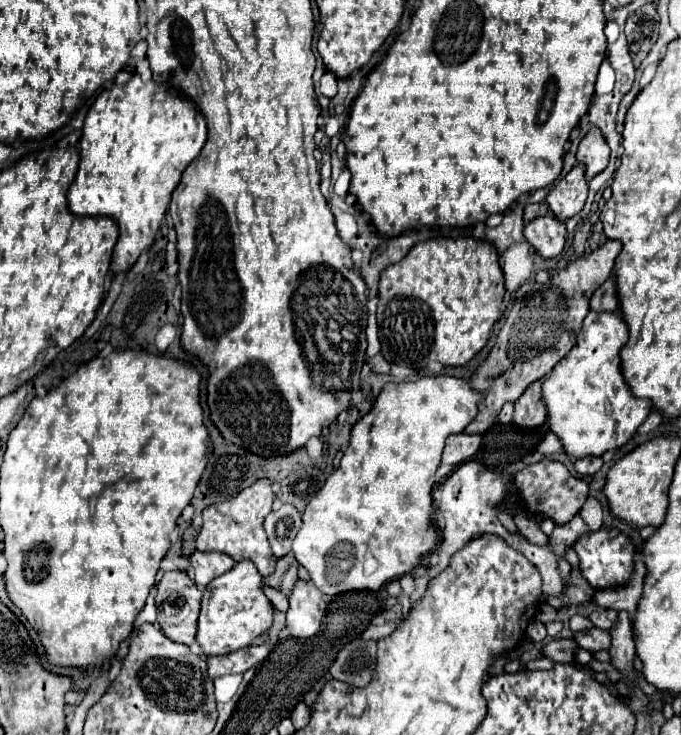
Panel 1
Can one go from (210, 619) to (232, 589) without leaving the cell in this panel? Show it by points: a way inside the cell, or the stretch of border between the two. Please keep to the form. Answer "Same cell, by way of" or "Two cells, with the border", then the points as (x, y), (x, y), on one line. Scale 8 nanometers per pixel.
Same cell, by way of (213, 609)

